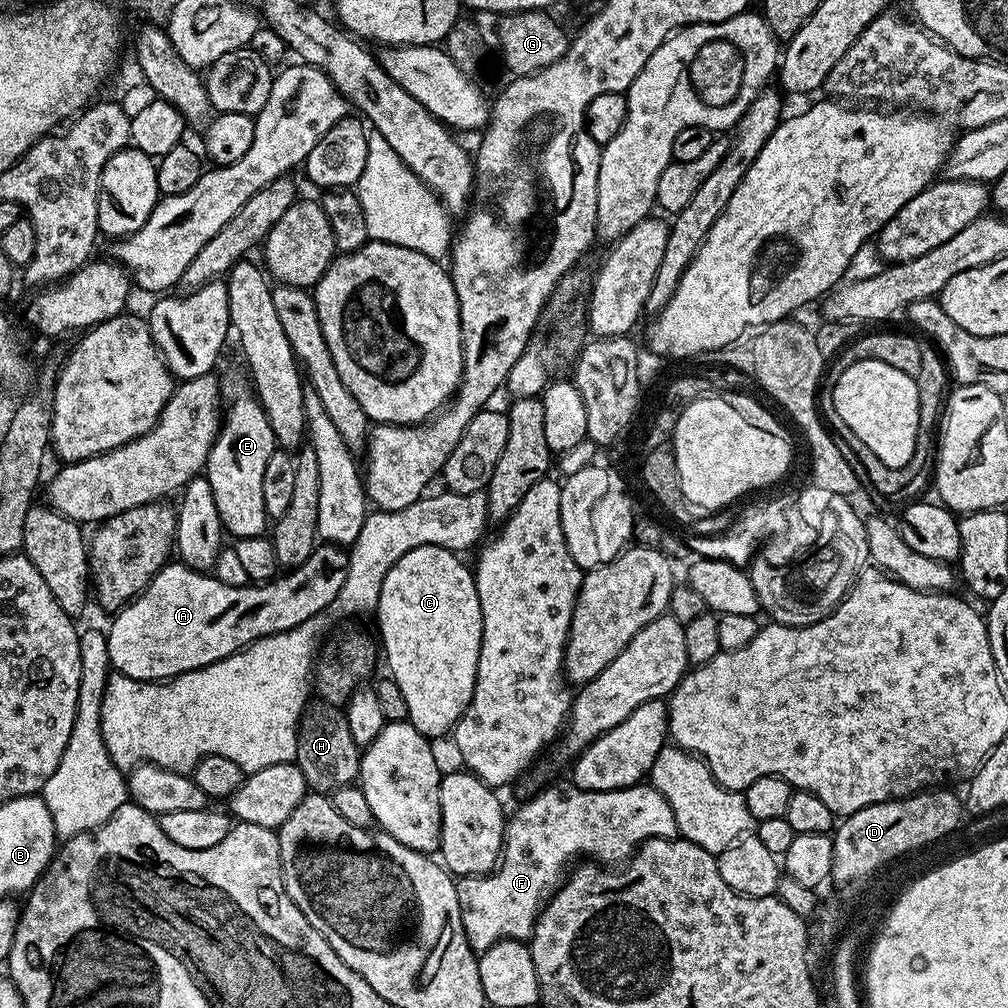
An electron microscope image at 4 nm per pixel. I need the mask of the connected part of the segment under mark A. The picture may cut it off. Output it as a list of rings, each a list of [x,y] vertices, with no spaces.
[[[321,543],[306,558],[302,566],[291,569],[281,582],[264,582],[259,586],[228,586],[208,572],[197,572],[179,562],[169,562],[154,574],[154,578],[142,591],[133,596],[119,612],[111,617],[112,625],[106,628],[108,653],[112,668],[119,675],[135,680],[170,680],[184,672],[210,666],[235,652],[241,652],[247,644],[266,638],[270,634],[288,632],[302,622],[323,612],[338,598],[348,573],[348,552],[343,547]]]

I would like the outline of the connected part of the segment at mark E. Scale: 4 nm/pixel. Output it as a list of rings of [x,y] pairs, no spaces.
[[[232,384],[229,388],[227,385],[220,433],[212,443],[206,465],[206,475],[210,490],[214,490],[220,521],[224,523],[225,533],[232,538],[265,535],[270,521],[266,506],[262,503],[262,474],[266,471],[270,454],[278,450],[274,430],[270,430],[270,422],[259,400],[253,389],[244,384]]]

